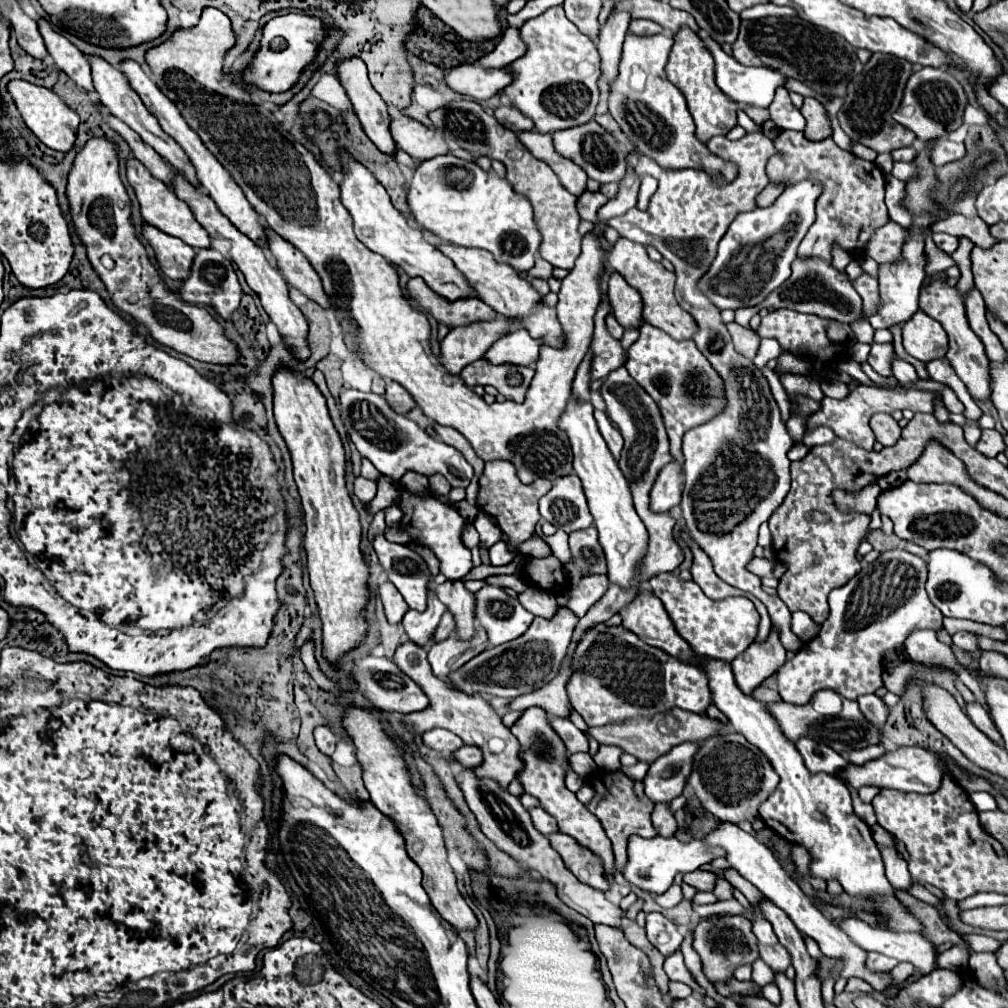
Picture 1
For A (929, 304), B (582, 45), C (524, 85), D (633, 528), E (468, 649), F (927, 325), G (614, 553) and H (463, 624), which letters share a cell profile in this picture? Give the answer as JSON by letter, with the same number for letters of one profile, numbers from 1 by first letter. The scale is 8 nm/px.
{"A":1,"B":2,"C":2,"D":3,"E":4,"F":5,"G":3,"H":6}

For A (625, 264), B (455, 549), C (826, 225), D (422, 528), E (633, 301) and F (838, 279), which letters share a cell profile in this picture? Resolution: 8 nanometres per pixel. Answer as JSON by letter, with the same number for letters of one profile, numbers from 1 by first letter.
{"A":1,"B":2,"C":3,"D":2,"E":4,"F":5}

